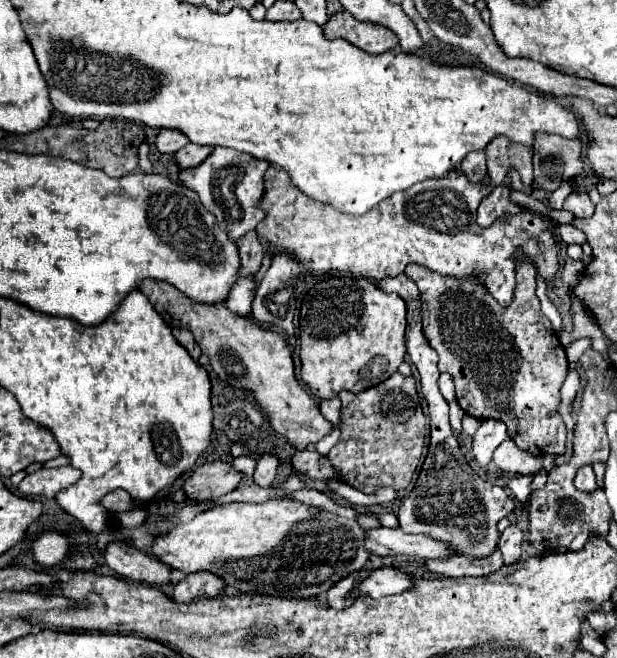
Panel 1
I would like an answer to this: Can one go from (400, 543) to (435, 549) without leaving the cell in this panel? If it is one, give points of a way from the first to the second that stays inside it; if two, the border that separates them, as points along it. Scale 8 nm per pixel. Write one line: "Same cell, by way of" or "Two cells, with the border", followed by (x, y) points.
Same cell, by way of (403, 545)

